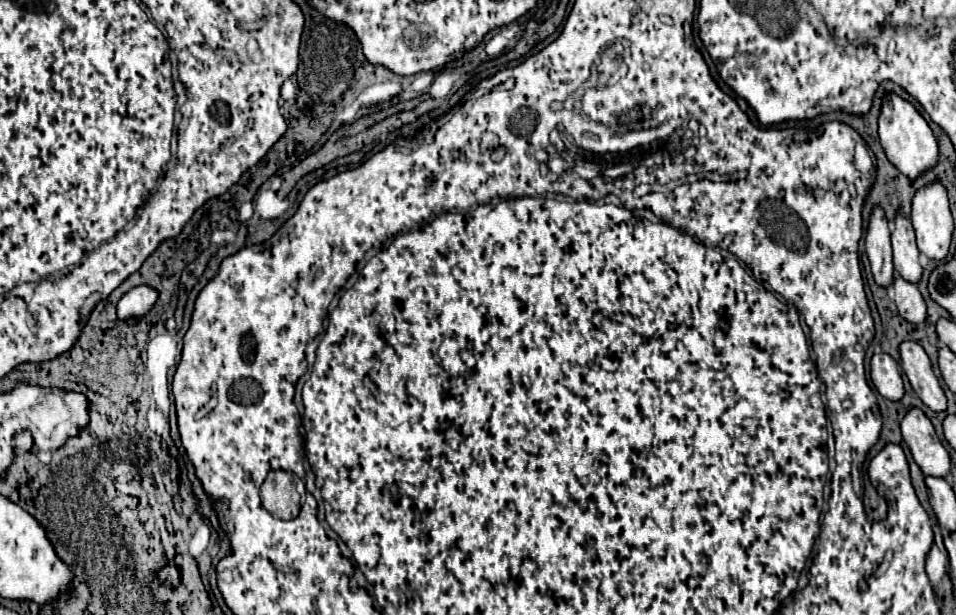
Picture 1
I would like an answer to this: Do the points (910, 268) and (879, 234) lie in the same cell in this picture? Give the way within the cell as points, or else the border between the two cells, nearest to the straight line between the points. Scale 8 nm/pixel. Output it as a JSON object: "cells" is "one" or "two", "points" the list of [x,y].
{"cells":"two","points":[[892,227],[890,238],[892,241],[892,256],[896,276]]}

